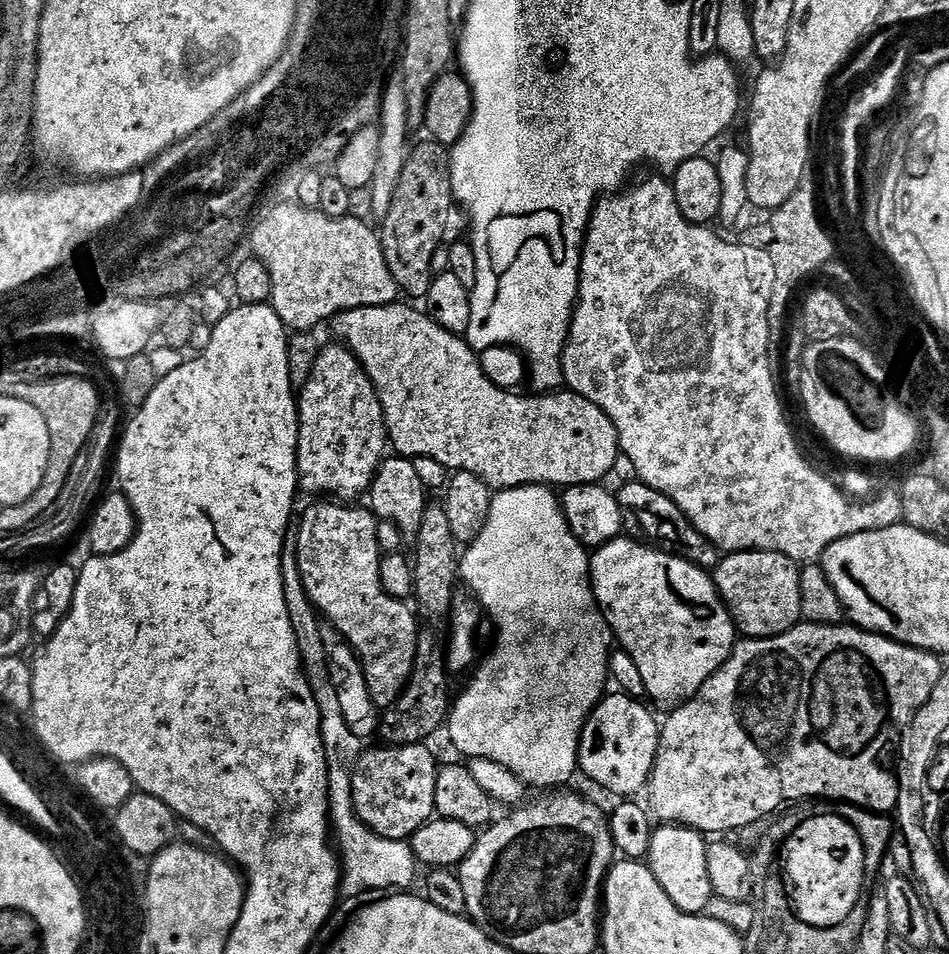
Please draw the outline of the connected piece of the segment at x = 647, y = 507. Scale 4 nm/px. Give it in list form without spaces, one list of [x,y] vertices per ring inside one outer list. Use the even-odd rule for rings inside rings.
[[[643,482],[635,483],[622,485],[620,492],[618,491],[618,499],[621,509],[631,519],[632,516],[636,519],[637,526],[649,536],[647,539],[663,546],[672,555],[682,558],[694,566],[705,570],[715,569],[718,563],[718,549],[716,545],[709,542],[696,529],[696,525],[688,519],[688,515],[680,509],[680,506],[674,503],[666,494],[651,488],[649,484]]]

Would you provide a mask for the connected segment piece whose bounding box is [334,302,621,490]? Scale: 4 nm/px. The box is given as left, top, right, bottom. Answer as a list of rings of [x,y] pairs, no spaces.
[[[403,302],[395,304],[383,304],[382,306],[366,306],[365,308],[349,308],[347,311],[337,312],[334,316],[336,332],[345,336],[348,351],[356,355],[364,367],[364,373],[372,379],[373,386],[380,399],[380,405],[384,411],[384,427],[387,439],[390,441],[397,453],[404,457],[429,456],[444,464],[445,469],[460,470],[474,474],[478,479],[496,490],[505,488],[516,488],[519,484],[546,484],[549,486],[571,486],[573,484],[594,484],[603,481],[604,475],[616,464],[616,456],[621,455],[620,439],[616,433],[614,422],[601,408],[594,406],[594,402],[587,400],[585,396],[579,396],[571,390],[548,390],[543,394],[532,394],[536,396],[519,396],[516,390],[499,388],[490,378],[484,376],[477,353],[470,347],[467,339],[461,338],[455,331],[438,325],[423,311],[415,312],[407,308]]]

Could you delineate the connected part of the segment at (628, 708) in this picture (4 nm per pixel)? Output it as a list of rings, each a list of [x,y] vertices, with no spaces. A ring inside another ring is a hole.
[[[605,695],[596,705],[584,733],[580,735],[579,771],[593,783],[616,798],[632,798],[647,785],[656,751],[660,745],[661,725],[639,704],[628,696]]]

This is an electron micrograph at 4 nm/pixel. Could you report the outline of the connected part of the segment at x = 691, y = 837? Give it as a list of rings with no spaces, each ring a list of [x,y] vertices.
[[[660,826],[651,833],[646,863],[664,893],[678,910],[699,916],[707,913],[708,903],[714,900],[706,868],[708,844],[699,832],[679,826]]]

